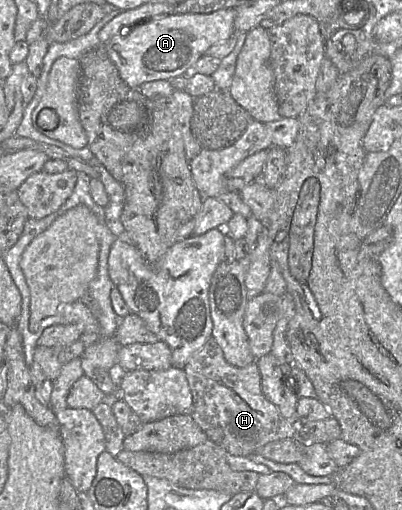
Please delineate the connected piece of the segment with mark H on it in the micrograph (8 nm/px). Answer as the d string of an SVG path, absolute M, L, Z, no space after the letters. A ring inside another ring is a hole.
M210 337L205 344L196 351L183 367L189 389L192 395L193 410L191 416L196 424L203 430L220 427L224 438L221 446L231 455L249 456L269 442L297 436L297 421L285 419L278 408L263 394L261 375L256 362L246 367L236 367L229 364L218 343Z

